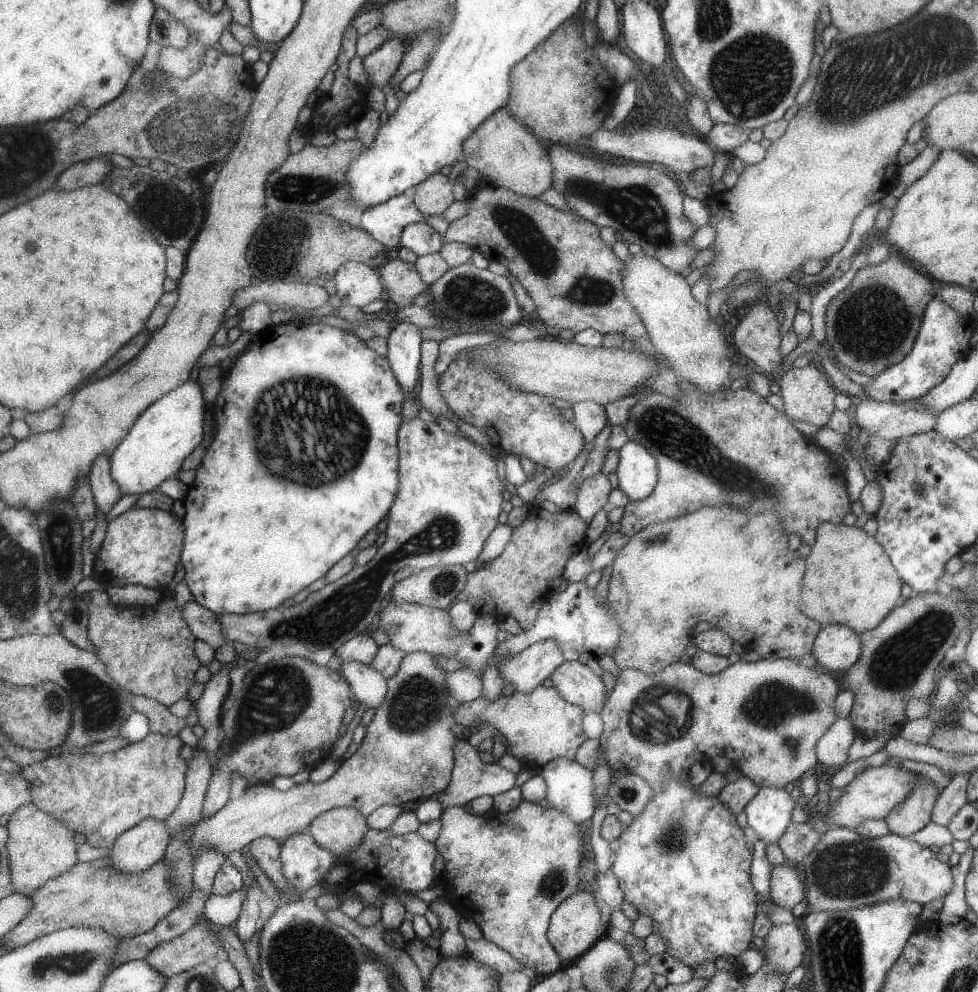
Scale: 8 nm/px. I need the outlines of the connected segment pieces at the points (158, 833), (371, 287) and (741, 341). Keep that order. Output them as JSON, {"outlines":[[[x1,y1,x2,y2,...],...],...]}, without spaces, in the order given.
{"outlines":[[[146,818,126,830,109,854,112,866,118,872,132,874,148,870,162,861,172,836,168,832,166,821]],[[346,261,334,275,336,294,342,306,362,308,378,298,383,298,383,282,377,269,358,261]],[[761,299,746,310,732,333,738,350,771,380,778,378,781,372,780,326,768,302]]]}

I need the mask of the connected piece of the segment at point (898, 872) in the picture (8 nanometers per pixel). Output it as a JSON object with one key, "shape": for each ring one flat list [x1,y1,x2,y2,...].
{"shape":[[829,825,828,830,825,833,821,833,818,844,814,846,814,850,812,850,812,852,805,858,804,864,806,873,803,879,806,888,805,902,810,903,814,908,816,908,816,911,844,911,858,908,860,906,884,902,886,900,908,900,917,903,920,902,920,904,925,905,931,900,946,898,946,896,950,894,950,890,952,890,952,884,954,884,951,867,948,864,942,863,938,860,936,849,922,846,920,845,919,840,913,841,911,837,898,836,897,834,892,833,888,833,882,838,871,839,860,836,860,834,858,834,854,829]]}

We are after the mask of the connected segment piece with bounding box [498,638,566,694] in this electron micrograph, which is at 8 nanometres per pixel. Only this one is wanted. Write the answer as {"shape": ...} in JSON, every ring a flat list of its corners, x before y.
{"shape":[[554,638,540,640,510,658,498,660,498,674,514,686,515,692,528,694,552,676,562,662,566,662]]}

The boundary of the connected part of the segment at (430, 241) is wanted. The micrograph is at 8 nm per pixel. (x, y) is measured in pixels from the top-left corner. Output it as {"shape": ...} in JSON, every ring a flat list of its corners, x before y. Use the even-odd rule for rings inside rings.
{"shape":[[426,222,408,224,401,237,401,245,412,250,418,257,439,252,443,243,442,236]]}

